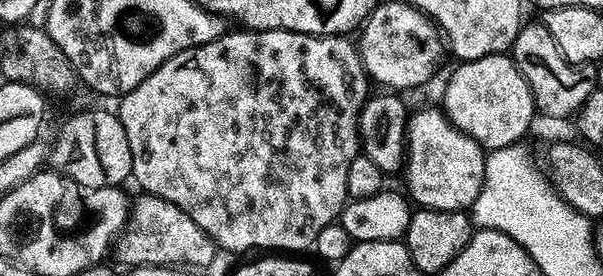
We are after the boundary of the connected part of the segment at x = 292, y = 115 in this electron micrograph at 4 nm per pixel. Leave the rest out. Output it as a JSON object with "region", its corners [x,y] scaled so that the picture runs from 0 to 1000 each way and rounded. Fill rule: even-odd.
{"region":[[[469,101],[400,112],[376,112],[373,123],[358,134],[352,152],[313,174],[285,210],[279,210],[279,225],[272,225],[250,275],[239,283],[239,297],[232,297],[232,312],[226,312],[219,330],[201,351],[197,377],[202,380],[192,391],[192,417],[197,442],[206,457],[206,486],[212,486],[212,529],[219,543],[219,652],[221,663],[229,663],[240,699],[265,707],[285,732],[305,775],[312,775],[312,790],[318,790],[318,804],[325,804],[325,819],[332,819],[332,833],[343,841],[363,902],[376,899],[381,913],[408,913],[413,899],[507,899],[512,884],[516,895],[526,873],[531,833],[537,833],[566,786],[567,757],[577,736],[574,703],[577,601],[584,587],[584,572],[590,572],[597,558],[597,449],[587,435],[587,406],[580,406],[580,362],[574,362],[574,304],[567,304],[567,246],[561,246],[561,232],[567,232],[567,217],[554,217],[554,188],[547,188],[547,174],[541,174],[541,159],[534,159],[536,130],[512,130],[502,116],[479,116]]]}

